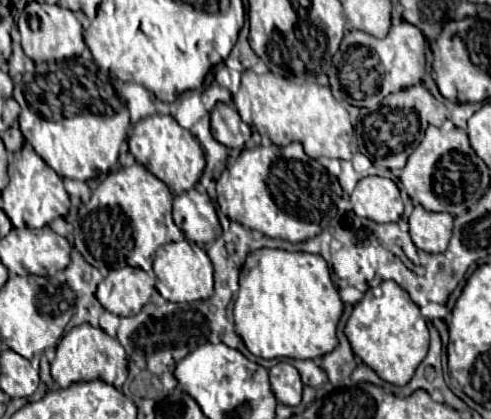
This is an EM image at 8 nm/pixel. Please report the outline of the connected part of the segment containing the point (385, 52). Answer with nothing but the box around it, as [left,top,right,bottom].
[367,21,425,97]

